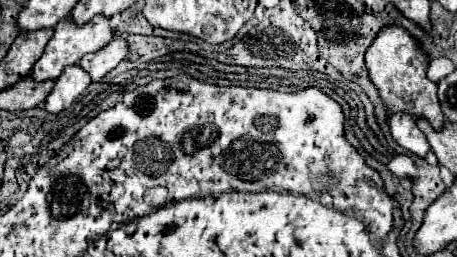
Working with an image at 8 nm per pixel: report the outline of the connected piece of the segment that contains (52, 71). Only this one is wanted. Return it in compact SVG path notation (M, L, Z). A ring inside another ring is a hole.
M66 16L64 20L60 20L54 28L54 38L46 44L46 50L44 54L40 56L40 60L34 64L32 68L32 78L34 80L56 80L60 76L60 72L70 66L70 64L78 64L80 58L88 52L94 52L94 50L100 50L104 48L110 40L112 40L112 28L110 28L110 18L108 16L94 16L94 20L90 20L88 24L74 24L72 16Z

